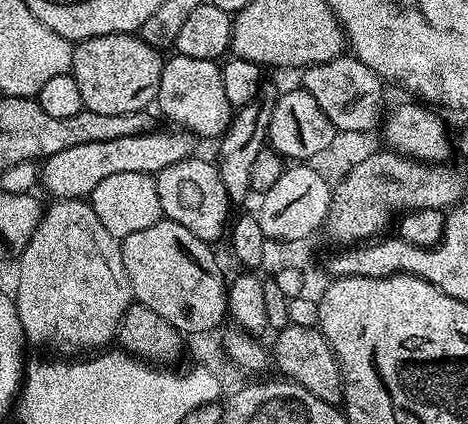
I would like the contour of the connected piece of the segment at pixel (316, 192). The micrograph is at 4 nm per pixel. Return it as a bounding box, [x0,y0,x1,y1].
[257,162,333,238]

